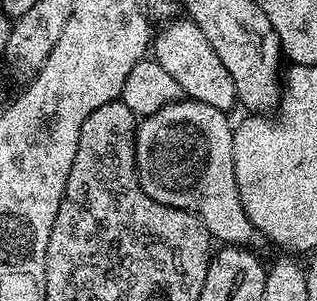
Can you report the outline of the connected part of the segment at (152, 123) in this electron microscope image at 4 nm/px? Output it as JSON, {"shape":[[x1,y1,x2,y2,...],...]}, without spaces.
{"shape":[[188,97,173,100,144,116,138,122,137,134,133,136,133,163,137,166,137,180,149,197,168,207,183,209,196,215,209,230,214,240,225,245,244,245,248,231,253,226,245,216,245,210,235,185,235,165,233,164,233,129,226,112,215,109,215,105,200,103]]}

